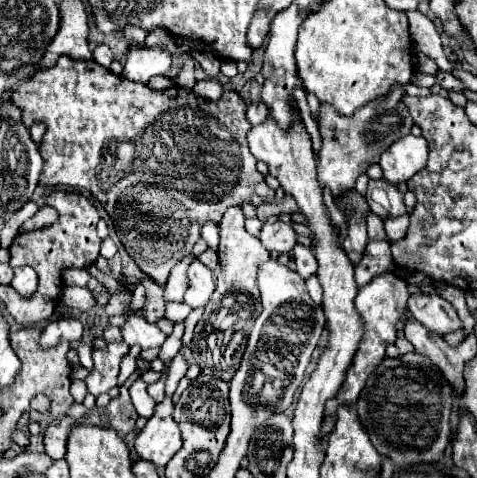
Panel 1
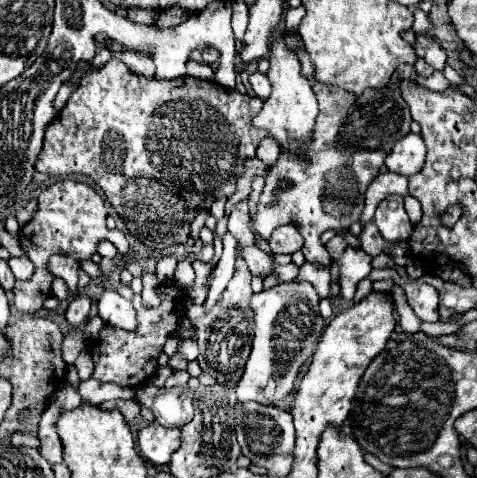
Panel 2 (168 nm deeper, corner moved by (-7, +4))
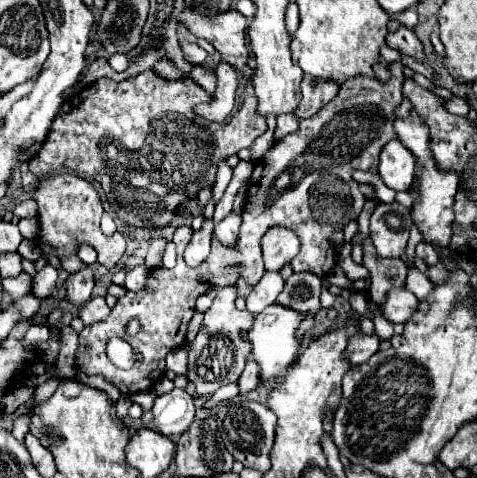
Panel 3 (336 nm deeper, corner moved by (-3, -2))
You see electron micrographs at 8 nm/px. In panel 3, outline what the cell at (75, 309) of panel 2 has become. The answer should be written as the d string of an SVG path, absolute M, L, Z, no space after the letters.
M84 266L78 272L70 272L66 280L66 290L68 290L68 300L74 306L82 306L86 300L90 300L94 288L94 270L92 266Z

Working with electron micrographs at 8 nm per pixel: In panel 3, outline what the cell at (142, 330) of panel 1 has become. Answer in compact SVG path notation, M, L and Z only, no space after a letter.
M100 296L90 298L90 300L88 300L84 306L80 306L80 310L78 310L78 316L80 316L80 320L82 320L86 326L104 320L108 314L110 314L110 308L106 306L104 298L100 298Z

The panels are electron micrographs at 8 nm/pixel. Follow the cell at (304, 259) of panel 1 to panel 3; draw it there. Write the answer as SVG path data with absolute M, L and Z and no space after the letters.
M292 274L284 290L278 294L276 304L284 308L292 308L296 312L318 312L320 310L320 284L322 278L316 274Z

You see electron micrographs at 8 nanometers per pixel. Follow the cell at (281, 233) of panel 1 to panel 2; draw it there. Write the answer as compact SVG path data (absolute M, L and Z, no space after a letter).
M284 224L284 226L278 226L272 236L270 236L270 250L272 254L292 254L296 250L302 248L302 238L300 238L300 232L296 226L292 224Z

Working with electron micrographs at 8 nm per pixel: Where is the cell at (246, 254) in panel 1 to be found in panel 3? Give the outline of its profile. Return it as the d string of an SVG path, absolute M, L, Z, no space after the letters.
M222 288L218 290L212 306L206 312L216 332L232 336L232 344L236 344L236 368L244 368L252 348L248 342L248 330L252 328L254 316L248 310L242 312L236 310L234 300L236 300L236 288Z

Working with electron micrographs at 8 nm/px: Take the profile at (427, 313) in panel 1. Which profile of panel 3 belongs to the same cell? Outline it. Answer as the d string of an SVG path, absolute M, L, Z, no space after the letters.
M390 288L386 294L386 300L382 304L376 304L382 312L382 316L392 324L404 324L408 316L412 316L412 310L416 310L418 298L408 292L406 288Z

